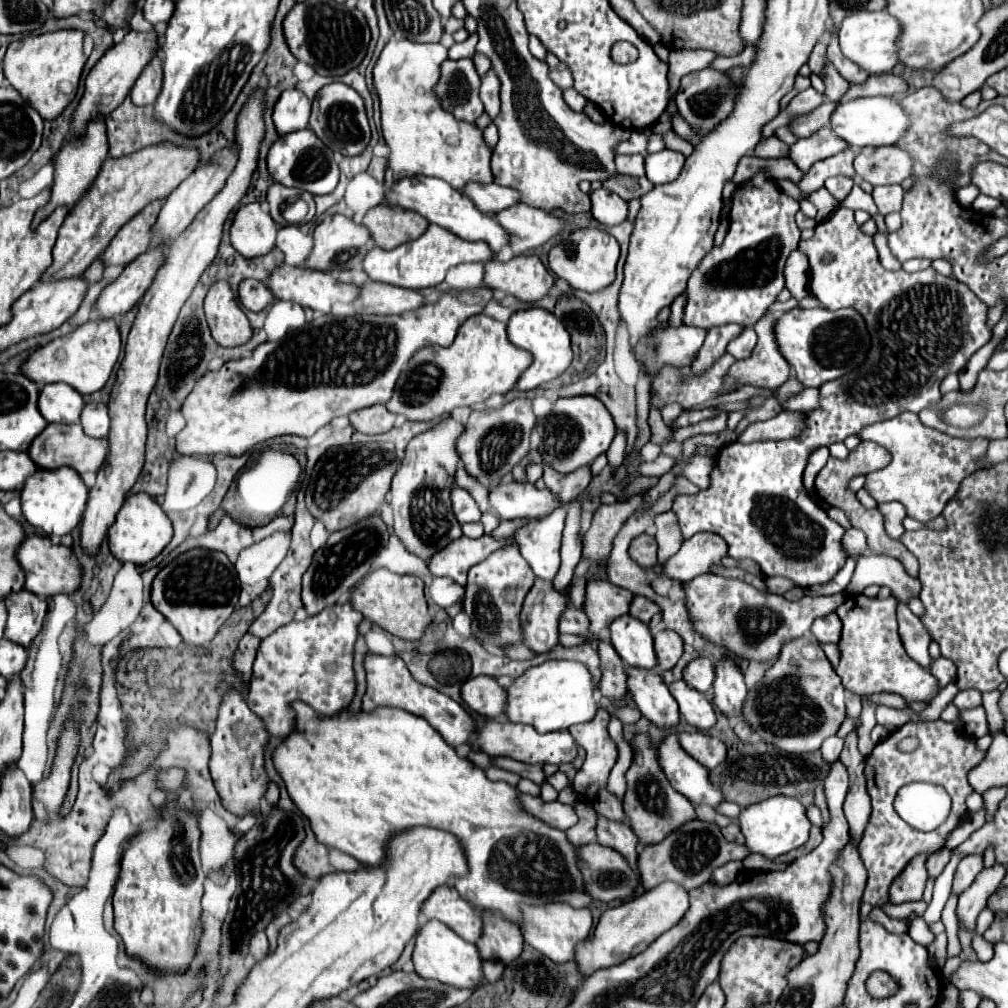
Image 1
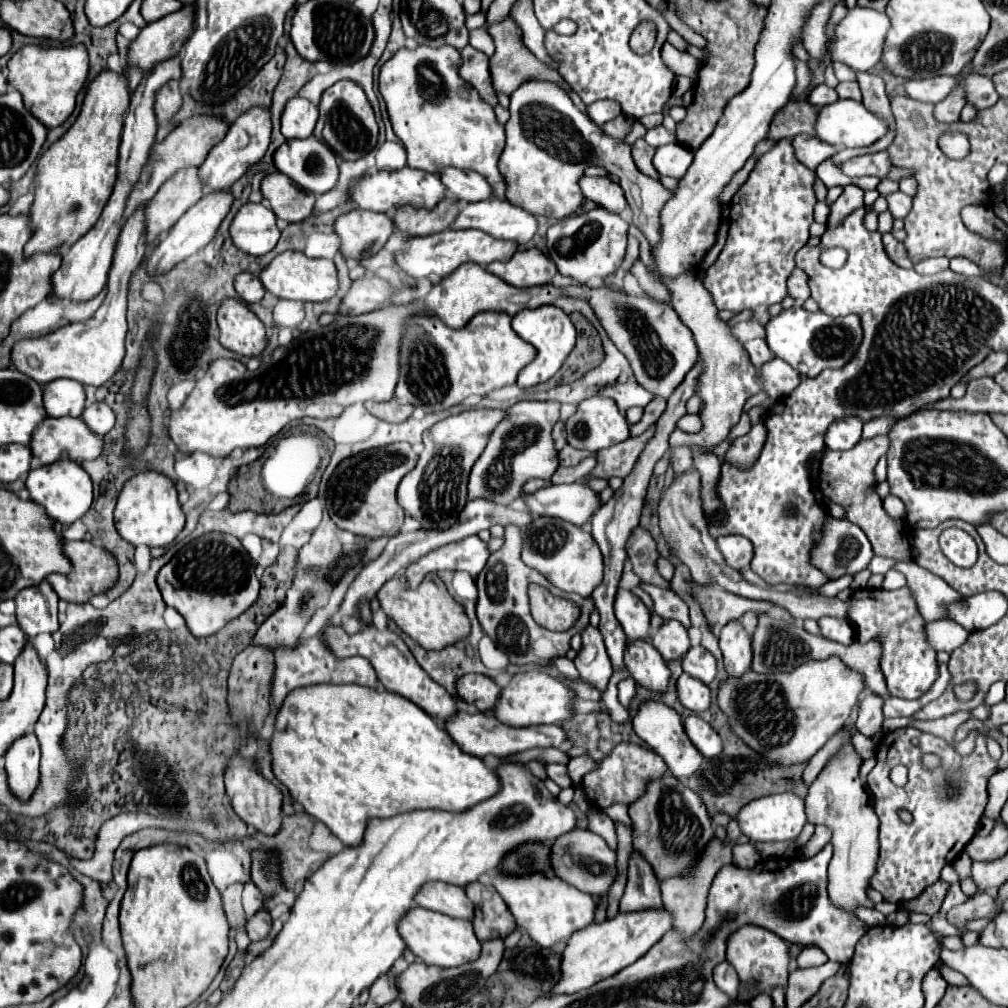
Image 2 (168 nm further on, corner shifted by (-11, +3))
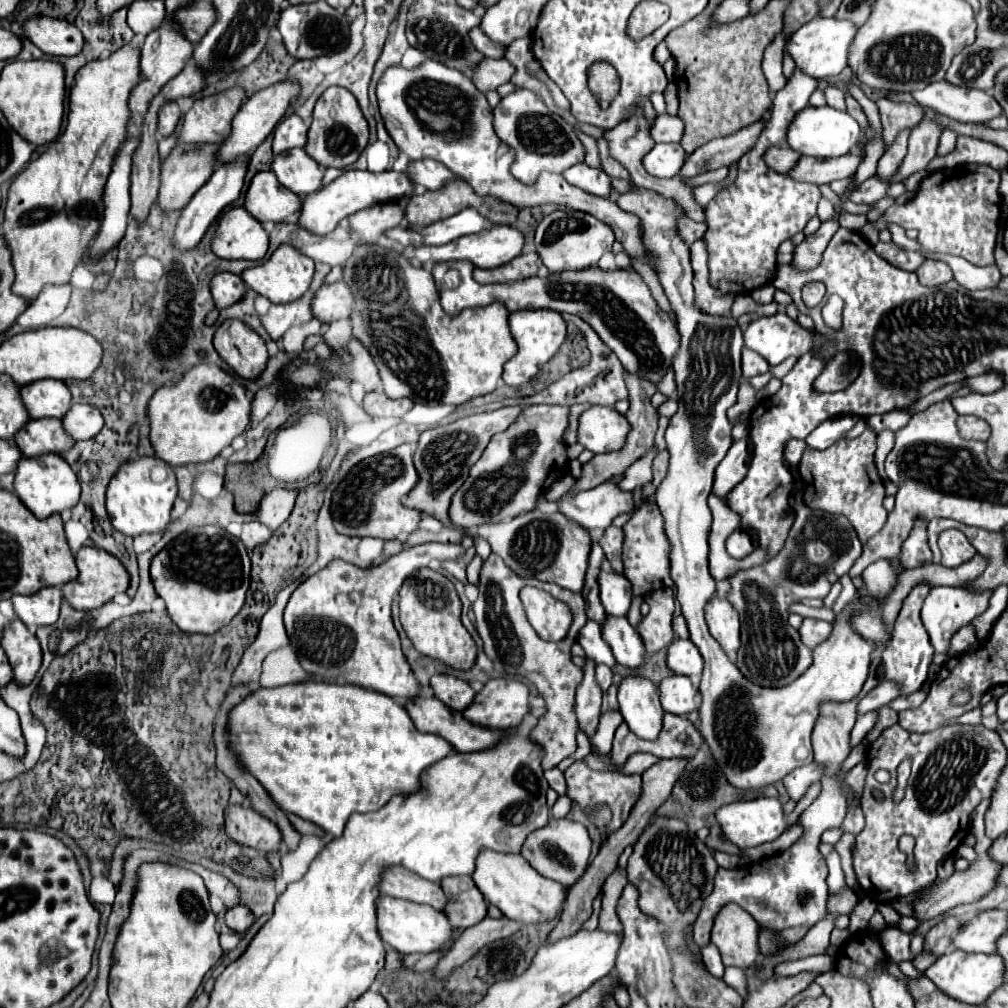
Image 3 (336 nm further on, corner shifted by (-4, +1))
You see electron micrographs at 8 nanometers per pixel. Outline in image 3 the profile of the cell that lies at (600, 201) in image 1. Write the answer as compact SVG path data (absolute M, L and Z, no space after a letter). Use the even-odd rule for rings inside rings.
M583 162L571 166L569 170L565 170L565 172L563 172L563 178L565 178L569 184L573 184L573 186L589 192L589 194L603 196L603 198L607 198L607 196L611 194L611 178L609 178L603 170L599 170L599 168L589 168L589 166L583 164Z

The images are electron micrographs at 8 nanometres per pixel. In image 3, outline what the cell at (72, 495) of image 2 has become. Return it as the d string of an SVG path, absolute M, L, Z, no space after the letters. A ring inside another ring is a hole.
M43 454L43 458L19 460L19 466L15 470L15 494L37 518L47 518L55 512L63 512L65 508L73 508L79 502L81 486L77 474L59 454Z

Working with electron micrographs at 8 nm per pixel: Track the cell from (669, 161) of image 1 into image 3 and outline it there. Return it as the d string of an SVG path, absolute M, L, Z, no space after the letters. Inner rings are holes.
M655 144L655 148L645 154L643 166L651 176L673 178L679 174L687 154L681 144Z

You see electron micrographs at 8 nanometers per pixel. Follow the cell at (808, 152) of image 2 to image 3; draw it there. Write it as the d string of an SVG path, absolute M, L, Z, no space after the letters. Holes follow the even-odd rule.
M781 142L781 144L771 146L771 148L765 152L763 160L767 162L767 166L769 166L771 170L785 174L785 172L789 172L789 170L795 166L795 162L799 160L799 154L797 154L795 150L791 150L791 146L789 146L787 142Z

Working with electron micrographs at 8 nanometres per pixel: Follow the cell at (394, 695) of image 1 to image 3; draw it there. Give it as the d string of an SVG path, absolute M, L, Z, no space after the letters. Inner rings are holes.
M429 542L429 544L405 548L403 552L389 556L383 564L373 566L373 568L359 568L355 564L335 560L331 562L331 566L325 566L317 574L309 576L303 584L297 586L297 590L291 594L287 608L285 608L285 630L287 630L287 636L291 640L291 646L303 670L319 680L325 678L325 680L335 680L335 682L349 682L349 684L357 684L369 690L383 692L397 702L407 702L415 698L419 682L415 680L401 652L401 642L399 642L397 630L391 620L391 602L393 602L393 596L399 592L401 584L405 582L405 578L411 576L415 570L427 566L433 558L453 560L459 556L463 556L461 544Z

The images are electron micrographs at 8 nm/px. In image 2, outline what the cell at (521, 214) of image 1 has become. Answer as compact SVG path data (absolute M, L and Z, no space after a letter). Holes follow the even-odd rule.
M482 200L478 204L464 204L454 228L476 228L500 240L512 240L518 246L528 244L536 230L536 216L508 200Z

